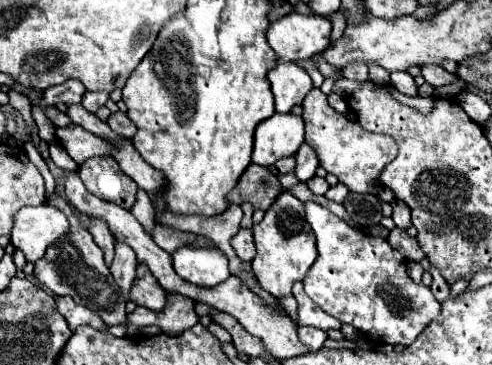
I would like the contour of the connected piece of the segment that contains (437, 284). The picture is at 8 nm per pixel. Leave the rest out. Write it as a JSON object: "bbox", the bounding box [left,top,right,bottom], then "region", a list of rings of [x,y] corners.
{"bbox":[427,267,450,303],"region":[[[431,267],[427,271],[429,271],[433,278],[430,288],[436,299],[443,303],[450,295],[450,285],[435,267]]]}

